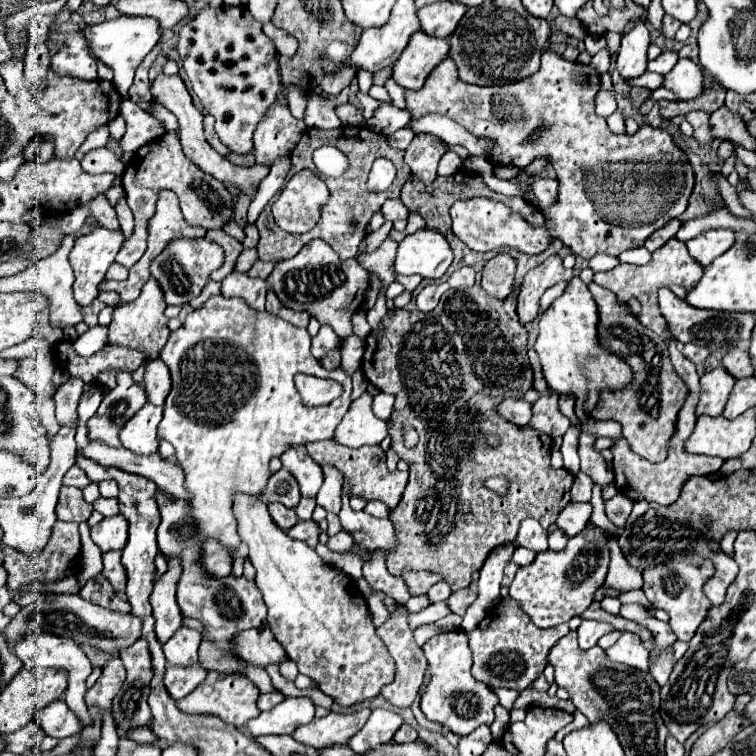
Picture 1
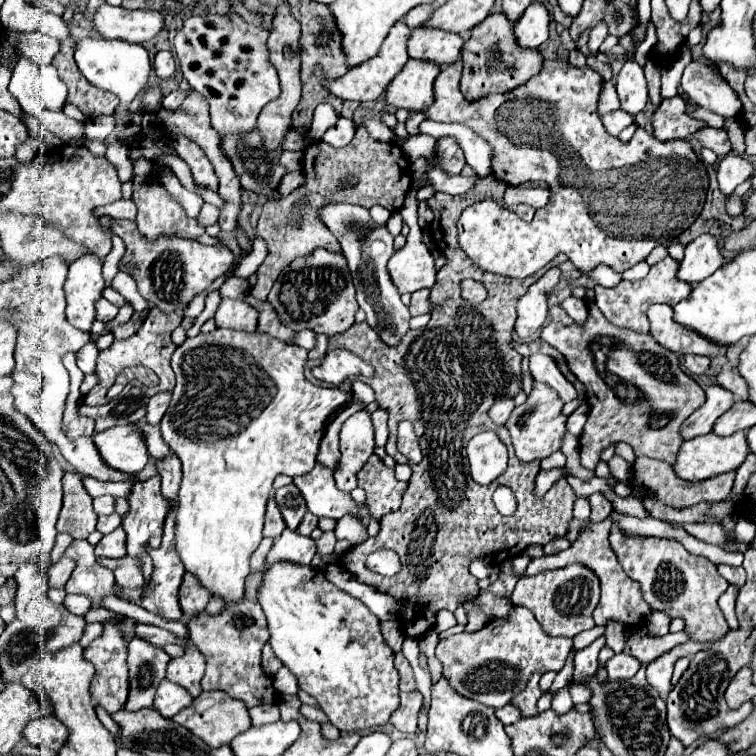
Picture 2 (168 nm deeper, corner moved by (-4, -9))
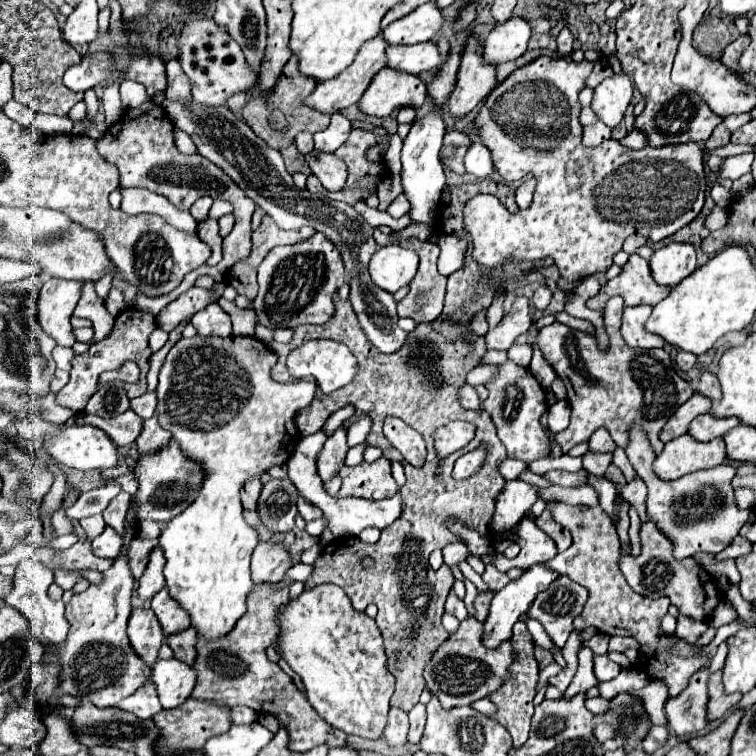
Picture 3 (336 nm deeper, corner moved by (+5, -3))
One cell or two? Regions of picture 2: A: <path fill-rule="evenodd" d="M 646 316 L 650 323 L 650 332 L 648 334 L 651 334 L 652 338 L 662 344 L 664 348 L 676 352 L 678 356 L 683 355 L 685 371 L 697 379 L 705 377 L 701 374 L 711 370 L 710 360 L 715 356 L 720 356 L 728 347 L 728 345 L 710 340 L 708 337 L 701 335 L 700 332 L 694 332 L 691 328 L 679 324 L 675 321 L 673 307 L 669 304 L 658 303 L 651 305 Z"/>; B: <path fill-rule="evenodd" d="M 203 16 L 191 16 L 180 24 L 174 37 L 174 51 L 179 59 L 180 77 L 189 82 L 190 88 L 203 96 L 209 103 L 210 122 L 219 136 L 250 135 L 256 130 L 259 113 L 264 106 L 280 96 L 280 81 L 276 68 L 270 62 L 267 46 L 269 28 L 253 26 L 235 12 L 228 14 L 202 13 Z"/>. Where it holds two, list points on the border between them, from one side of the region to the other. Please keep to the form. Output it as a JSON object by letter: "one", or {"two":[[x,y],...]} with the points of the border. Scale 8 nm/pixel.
{"A":{"two":[[683,355],[696,353],[706,355],[710,359]]},"B":"one"}

